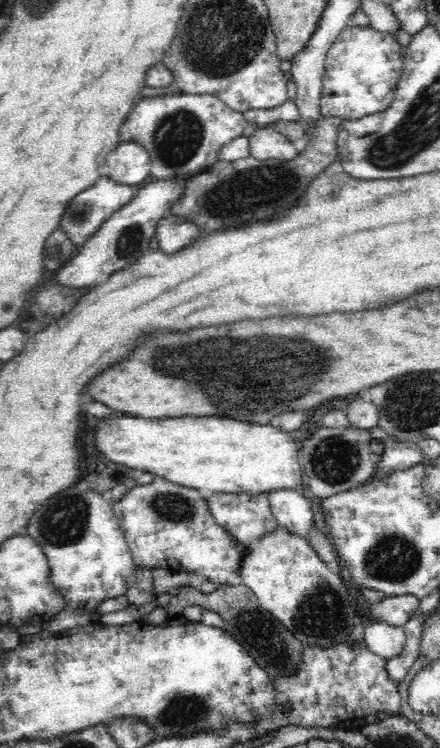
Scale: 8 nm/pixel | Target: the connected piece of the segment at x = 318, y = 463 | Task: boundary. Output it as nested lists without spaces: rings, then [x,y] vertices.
[[[352,423],[342,428],[318,426],[316,432],[303,442],[304,446],[300,450],[301,469],[306,474],[312,493],[324,498],[332,496],[332,493],[354,488],[356,483],[366,480],[375,471],[375,464],[368,450],[370,439],[369,429]]]

